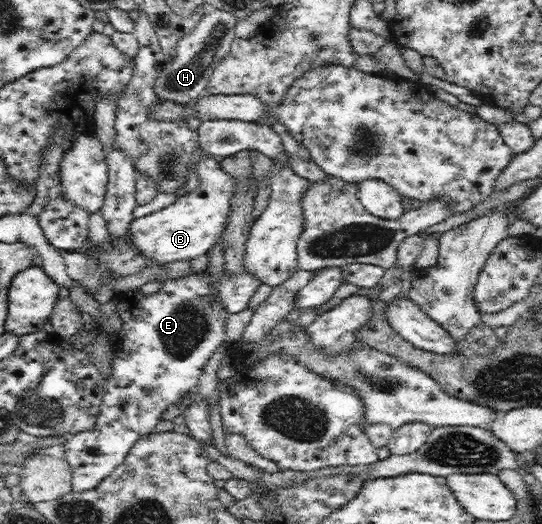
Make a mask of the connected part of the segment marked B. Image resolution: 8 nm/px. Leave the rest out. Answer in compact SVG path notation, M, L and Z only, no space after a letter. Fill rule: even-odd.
M207 153L202 156L198 176L200 187L194 193L179 197L173 205L134 218L129 223L128 242L141 256L158 265L188 262L194 257L205 255L223 233L222 221L227 219L233 183L222 172L219 163Z

